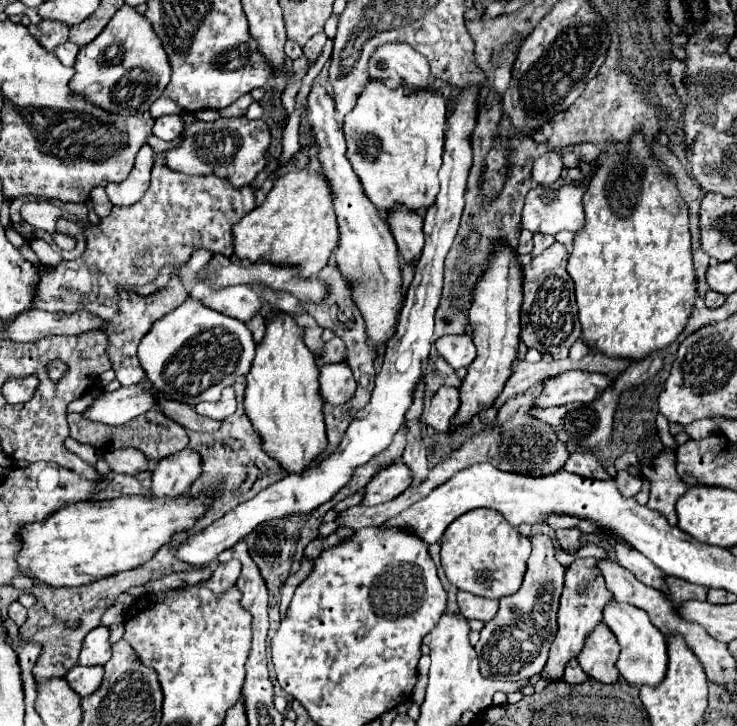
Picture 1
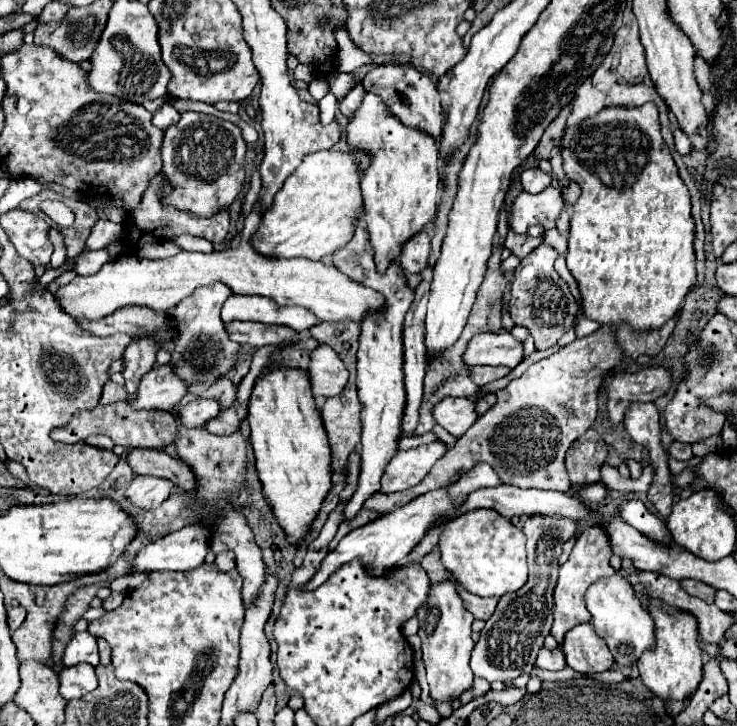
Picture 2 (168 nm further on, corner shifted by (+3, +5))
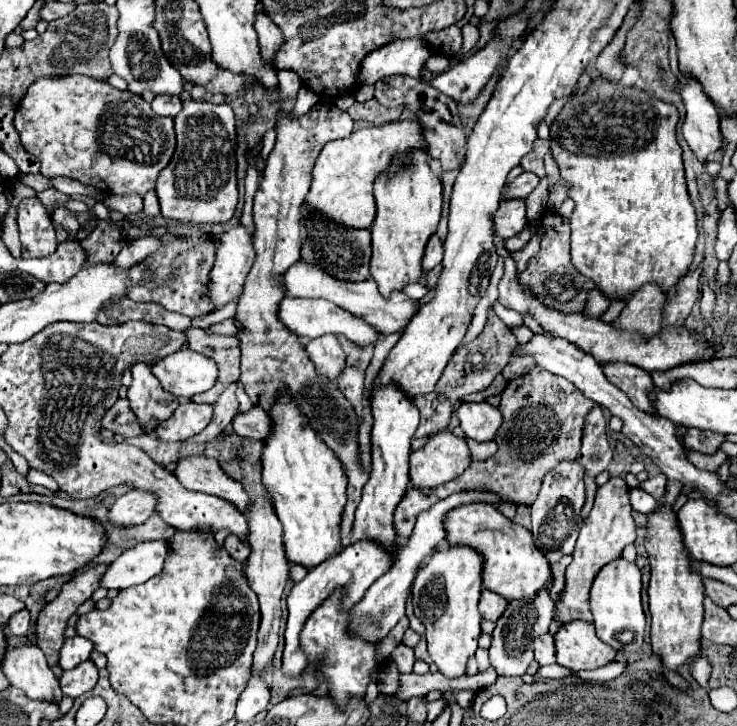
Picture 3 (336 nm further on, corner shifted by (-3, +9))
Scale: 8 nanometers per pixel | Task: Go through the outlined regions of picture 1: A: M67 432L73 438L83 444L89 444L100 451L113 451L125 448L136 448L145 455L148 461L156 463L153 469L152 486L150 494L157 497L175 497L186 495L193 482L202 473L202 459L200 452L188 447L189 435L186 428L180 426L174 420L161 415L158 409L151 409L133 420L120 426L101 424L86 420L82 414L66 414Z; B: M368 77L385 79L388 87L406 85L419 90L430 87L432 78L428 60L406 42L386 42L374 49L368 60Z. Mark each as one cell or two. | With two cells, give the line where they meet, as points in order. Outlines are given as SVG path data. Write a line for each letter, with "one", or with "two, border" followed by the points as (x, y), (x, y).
A: two, border (187, 447), (185, 446), (171, 455), (162, 457), (156, 463)
B: one

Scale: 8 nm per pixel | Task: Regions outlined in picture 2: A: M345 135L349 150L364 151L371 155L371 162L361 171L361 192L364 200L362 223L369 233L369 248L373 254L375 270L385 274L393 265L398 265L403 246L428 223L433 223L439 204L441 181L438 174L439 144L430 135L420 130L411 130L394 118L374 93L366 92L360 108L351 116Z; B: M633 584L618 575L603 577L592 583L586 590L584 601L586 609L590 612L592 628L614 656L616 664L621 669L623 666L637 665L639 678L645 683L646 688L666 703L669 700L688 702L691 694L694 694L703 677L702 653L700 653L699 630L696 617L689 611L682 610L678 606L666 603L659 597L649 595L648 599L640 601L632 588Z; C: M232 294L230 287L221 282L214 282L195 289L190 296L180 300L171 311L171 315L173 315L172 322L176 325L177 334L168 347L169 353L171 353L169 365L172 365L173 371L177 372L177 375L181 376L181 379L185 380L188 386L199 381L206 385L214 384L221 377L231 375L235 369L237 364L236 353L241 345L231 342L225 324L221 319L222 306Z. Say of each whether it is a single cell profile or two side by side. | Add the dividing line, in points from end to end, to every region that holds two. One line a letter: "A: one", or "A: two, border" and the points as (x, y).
A: one
B: two, border (644, 603), (644, 609), (652, 619), (654, 642), (637, 659), (635, 664)
C: one

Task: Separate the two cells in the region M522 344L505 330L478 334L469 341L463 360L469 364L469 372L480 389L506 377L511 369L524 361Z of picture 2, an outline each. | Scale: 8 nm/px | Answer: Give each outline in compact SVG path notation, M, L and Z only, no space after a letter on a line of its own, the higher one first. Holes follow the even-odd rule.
M508 331L478 334L463 355L469 366L503 366L515 369L525 359L523 342L515 339Z
M469 366L473 381L479 384L480 389L496 379L506 377L511 372L510 370L509 367L503 366Z

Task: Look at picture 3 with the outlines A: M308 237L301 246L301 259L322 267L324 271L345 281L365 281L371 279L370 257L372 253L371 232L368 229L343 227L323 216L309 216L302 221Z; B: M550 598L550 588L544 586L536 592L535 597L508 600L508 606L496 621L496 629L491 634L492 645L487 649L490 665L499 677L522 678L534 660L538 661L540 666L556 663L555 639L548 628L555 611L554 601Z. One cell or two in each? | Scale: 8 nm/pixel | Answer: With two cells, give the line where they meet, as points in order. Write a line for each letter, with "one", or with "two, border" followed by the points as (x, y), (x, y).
A: one
B: two, border (548, 633), (541, 634), (533, 642), (532, 650), (535, 659)

